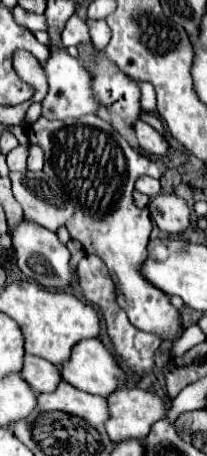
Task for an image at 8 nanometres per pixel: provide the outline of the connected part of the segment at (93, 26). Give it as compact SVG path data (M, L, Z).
M87 19L89 25L89 33L91 33L91 41L101 49L109 43L109 25L103 19Z

